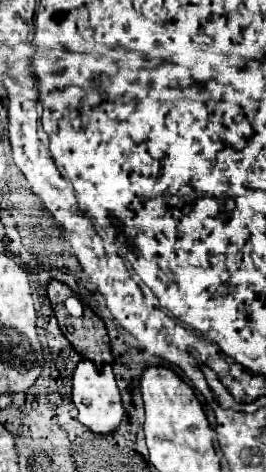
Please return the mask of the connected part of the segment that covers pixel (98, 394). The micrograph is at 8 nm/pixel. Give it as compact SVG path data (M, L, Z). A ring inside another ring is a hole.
M81 360L73 372L73 404L79 410L79 422L95 434L111 434L119 428L125 414L117 382L109 364L95 364L91 360Z

